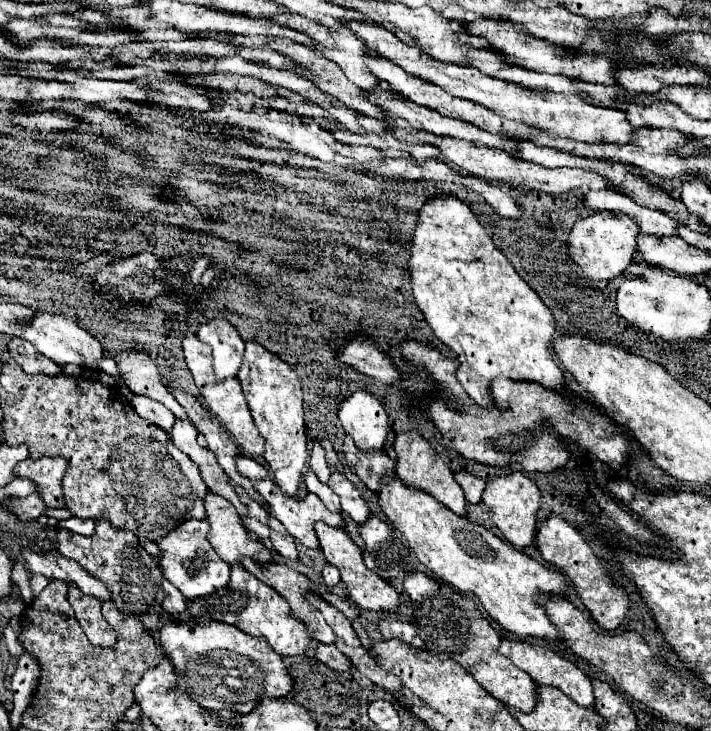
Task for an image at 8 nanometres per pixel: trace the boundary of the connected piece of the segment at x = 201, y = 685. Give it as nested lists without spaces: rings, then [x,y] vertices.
[[[193,620],[187,624],[169,622],[159,630],[159,644],[163,648],[163,654],[171,658],[181,688],[189,690],[191,698],[209,710],[233,710],[239,714],[249,714],[265,698],[285,698],[295,684],[281,656],[269,650],[265,640],[245,636],[245,632],[225,622],[209,622],[207,626],[201,626]]]

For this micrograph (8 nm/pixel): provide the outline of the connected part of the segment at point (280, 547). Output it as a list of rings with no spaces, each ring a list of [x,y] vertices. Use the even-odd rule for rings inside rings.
[[[269,516],[267,524],[269,524],[269,530],[271,530],[269,538],[271,538],[271,542],[273,542],[273,550],[277,550],[277,552],[279,552],[283,558],[287,558],[287,560],[297,560],[295,540],[293,540],[293,536],[289,536],[289,534],[285,532],[285,526],[283,526],[277,518],[273,518],[273,516]]]

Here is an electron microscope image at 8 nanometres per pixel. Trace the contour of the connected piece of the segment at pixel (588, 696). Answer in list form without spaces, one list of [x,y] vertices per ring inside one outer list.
[[[501,638],[501,646],[499,650],[523,672],[527,672],[531,676],[531,680],[539,686],[555,686],[559,688],[561,692],[565,692],[571,700],[575,700],[579,706],[585,706],[585,708],[591,708],[593,706],[593,688],[591,688],[591,680],[589,676],[579,670],[577,666],[573,666],[573,662],[561,658],[559,654],[555,654],[553,650],[541,646],[541,644],[533,644],[533,642],[527,642],[527,640],[511,640],[511,638]]]

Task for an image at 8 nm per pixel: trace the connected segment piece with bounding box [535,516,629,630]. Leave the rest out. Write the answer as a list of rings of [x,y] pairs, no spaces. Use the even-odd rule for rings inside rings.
[[[551,516],[545,522],[537,524],[537,548],[543,556],[545,562],[549,562],[551,566],[555,566],[563,576],[567,576],[571,580],[571,586],[575,588],[577,596],[583,600],[585,608],[591,612],[591,618],[603,628],[603,630],[615,630],[627,610],[629,610],[629,600],[627,594],[611,582],[611,578],[607,576],[607,572],[603,570],[603,562],[593,554],[591,544],[585,542],[585,538],[579,534],[579,530],[575,530],[569,522],[561,520],[559,516]]]

